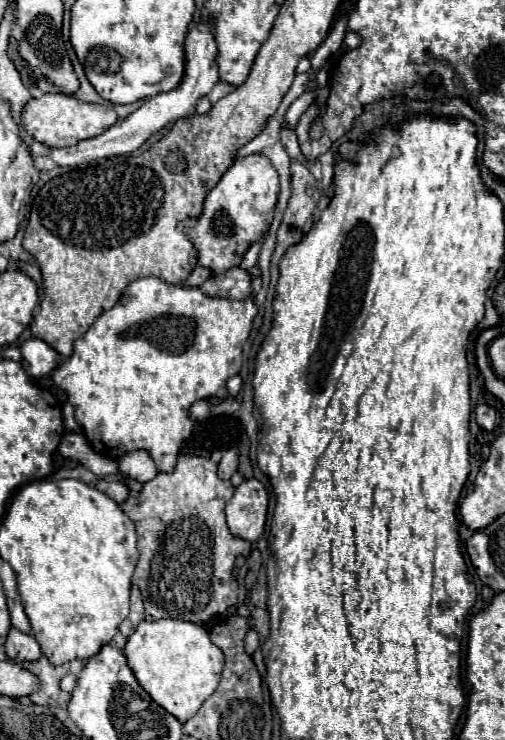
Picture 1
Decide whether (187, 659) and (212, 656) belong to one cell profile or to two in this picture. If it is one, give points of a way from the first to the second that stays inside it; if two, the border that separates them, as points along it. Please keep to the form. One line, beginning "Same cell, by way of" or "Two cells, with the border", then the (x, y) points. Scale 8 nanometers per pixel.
Same cell, by way of (213, 652)

